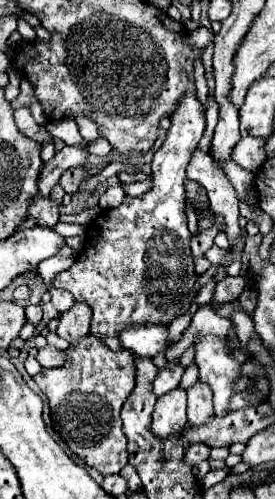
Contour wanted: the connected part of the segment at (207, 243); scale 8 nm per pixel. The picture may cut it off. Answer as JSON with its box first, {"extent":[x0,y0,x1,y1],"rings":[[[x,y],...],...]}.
{"extent":[192,216,224,258],"rings":[[[214,216],[214,226],[208,228],[208,230],[204,230],[204,232],[200,232],[198,236],[192,238],[192,254],[194,254],[194,258],[204,256],[204,252],[214,244],[214,236],[218,234],[220,224],[224,224],[222,216]]]}

